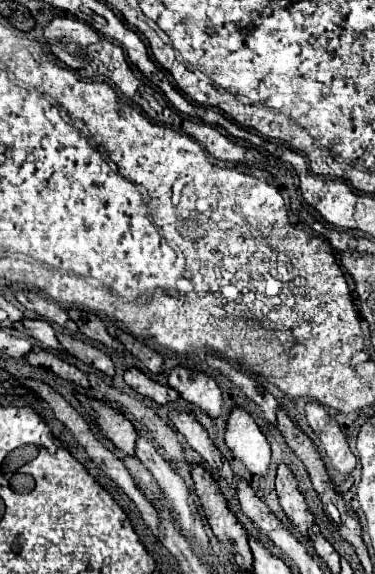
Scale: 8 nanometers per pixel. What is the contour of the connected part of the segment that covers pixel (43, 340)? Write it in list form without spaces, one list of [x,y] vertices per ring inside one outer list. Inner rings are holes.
[[[23,319],[23,323],[19,325],[21,327],[21,331],[25,333],[25,335],[29,335],[29,337],[33,337],[33,339],[37,339],[43,347],[47,347],[47,349],[55,349],[55,351],[65,351],[63,349],[63,345],[57,341],[57,335],[55,335],[55,329],[47,323],[47,321],[43,321],[43,319]]]

